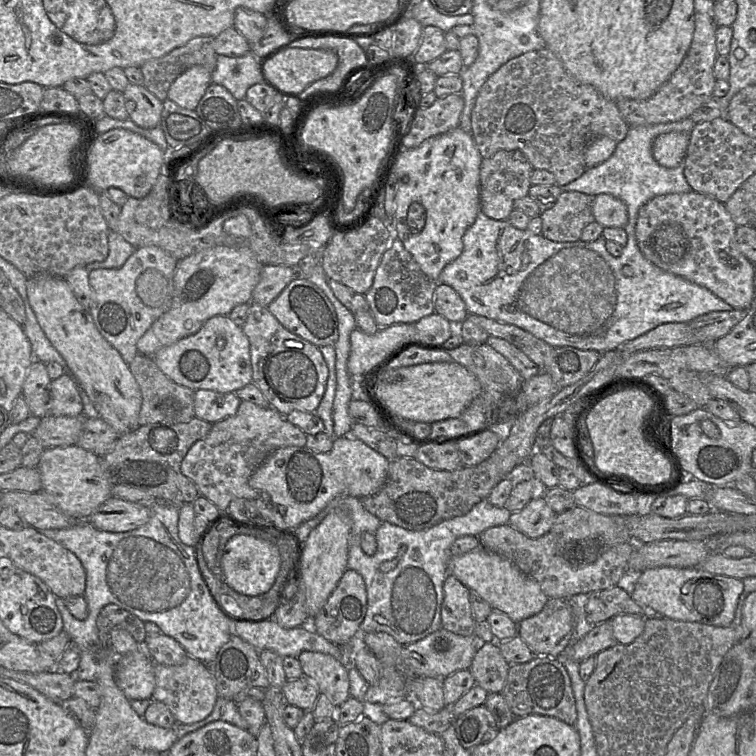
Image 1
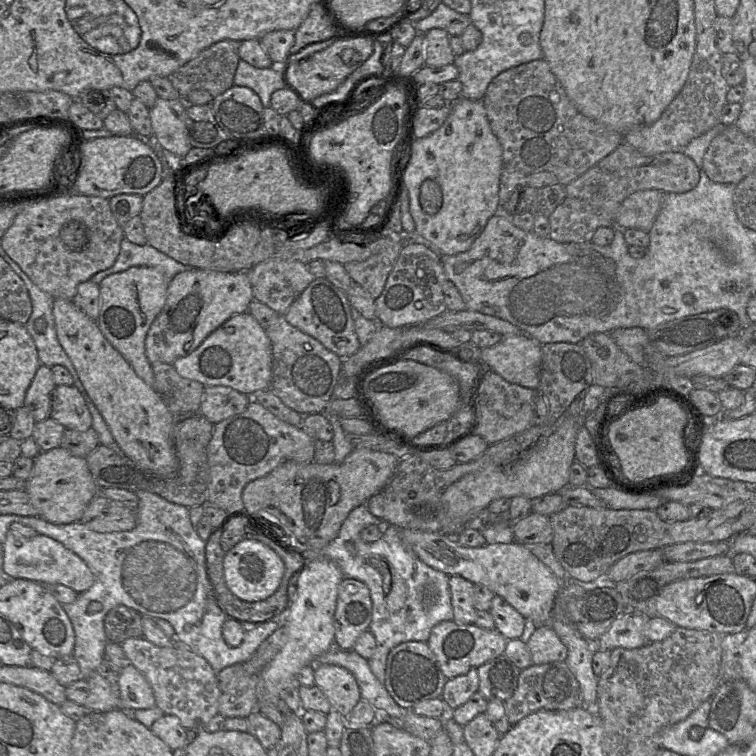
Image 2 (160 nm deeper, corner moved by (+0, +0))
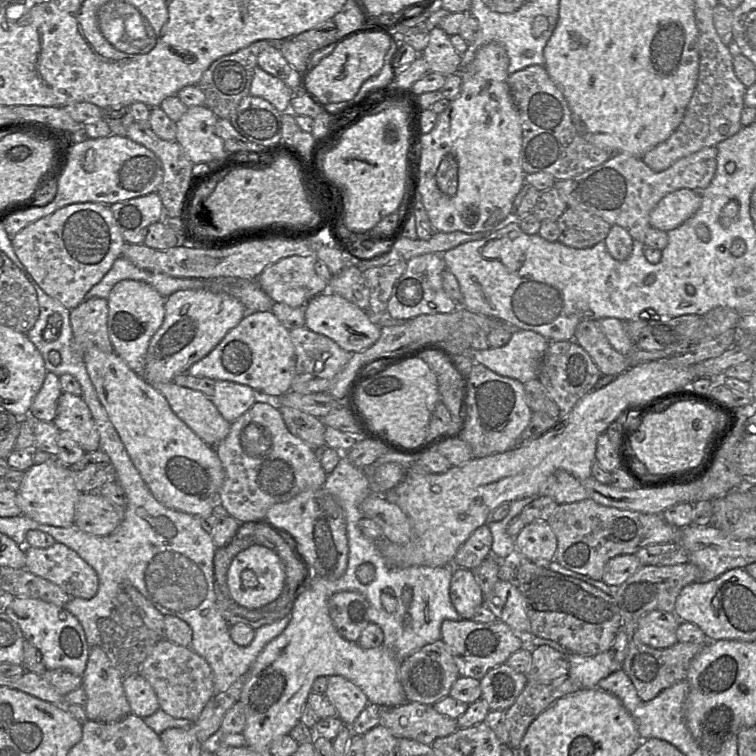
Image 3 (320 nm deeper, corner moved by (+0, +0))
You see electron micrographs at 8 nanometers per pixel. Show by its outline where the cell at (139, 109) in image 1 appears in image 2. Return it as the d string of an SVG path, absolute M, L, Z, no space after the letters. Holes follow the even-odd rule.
M158 98L154 106L149 108L153 137L174 158L184 157L192 148L188 141L186 128L186 107L185 100L181 98L174 100Z

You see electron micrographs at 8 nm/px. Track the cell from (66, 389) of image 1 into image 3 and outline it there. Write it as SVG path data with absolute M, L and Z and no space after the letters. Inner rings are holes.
M62 392L53 423L60 432L69 434L85 452L99 449L99 433L82 396Z

